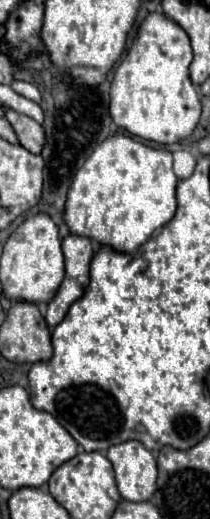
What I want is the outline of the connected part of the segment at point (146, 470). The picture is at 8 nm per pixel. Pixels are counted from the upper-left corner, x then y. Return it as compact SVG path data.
M137 440L111 446L107 458L113 464L121 496L131 502L149 500L157 490L155 456Z

